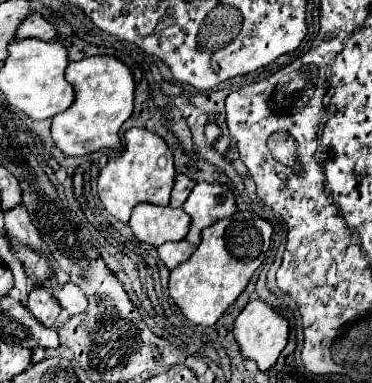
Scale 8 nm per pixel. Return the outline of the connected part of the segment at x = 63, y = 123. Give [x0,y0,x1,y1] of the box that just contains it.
[51,55,135,157]

